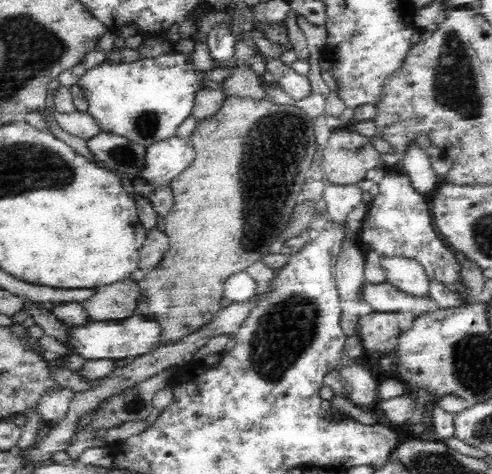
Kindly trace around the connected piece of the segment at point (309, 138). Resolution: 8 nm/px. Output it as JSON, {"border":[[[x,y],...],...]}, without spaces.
{"border":[[[227,97],[214,115],[198,121],[190,136],[196,148],[195,164],[169,184],[174,192],[174,203],[163,217],[165,223],[162,225],[169,237],[169,249],[153,270],[145,270],[145,278],[139,282],[141,297],[135,312],[159,323],[156,346],[176,343],[207,323],[211,324],[223,308],[221,300],[226,280],[262,261],[270,246],[279,240],[312,174],[311,162],[318,150],[314,124],[314,119],[295,107],[275,104],[271,99],[241,97]]]}

